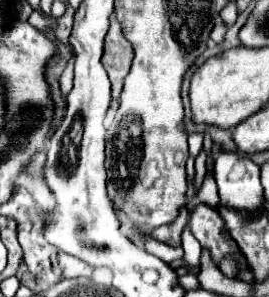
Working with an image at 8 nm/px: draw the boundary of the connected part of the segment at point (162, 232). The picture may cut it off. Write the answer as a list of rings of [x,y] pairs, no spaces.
[[[181,207],[179,215],[177,215],[177,221],[153,229],[151,237],[157,239],[157,241],[161,241],[161,243],[167,243],[171,247],[179,247],[181,245],[181,233],[183,233],[185,221],[187,221],[187,207]]]

